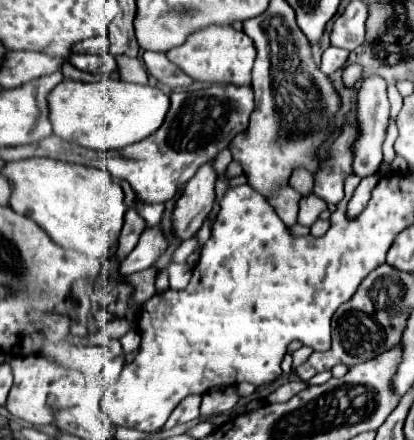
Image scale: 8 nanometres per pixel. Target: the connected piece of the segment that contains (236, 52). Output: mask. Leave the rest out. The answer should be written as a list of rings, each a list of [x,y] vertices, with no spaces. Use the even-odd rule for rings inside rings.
[[[211,24],[209,28],[193,32],[185,44],[171,48],[167,58],[177,64],[185,74],[199,82],[211,84],[237,84],[251,86],[251,68],[255,60],[255,46],[245,32],[235,30],[233,26]]]

